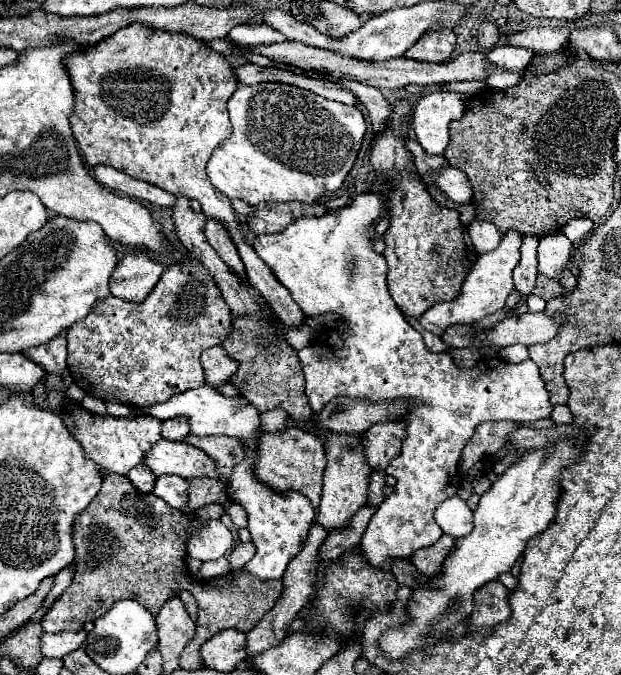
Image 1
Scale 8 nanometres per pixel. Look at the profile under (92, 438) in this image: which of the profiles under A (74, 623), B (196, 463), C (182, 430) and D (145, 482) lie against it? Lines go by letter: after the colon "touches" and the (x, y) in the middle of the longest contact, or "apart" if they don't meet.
A: touches (116, 473)
B: touches (149, 448)
C: touches (160, 430)
D: touches (134, 467)

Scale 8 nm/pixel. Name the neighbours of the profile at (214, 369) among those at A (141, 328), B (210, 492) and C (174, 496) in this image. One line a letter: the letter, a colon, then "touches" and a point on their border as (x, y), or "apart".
A: touches (201, 362)
B: apart
C: apart

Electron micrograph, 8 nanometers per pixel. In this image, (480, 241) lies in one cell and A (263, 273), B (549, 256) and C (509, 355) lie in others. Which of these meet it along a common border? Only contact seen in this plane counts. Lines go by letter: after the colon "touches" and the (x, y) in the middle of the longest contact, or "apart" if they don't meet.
A: apart
B: apart
C: apart

